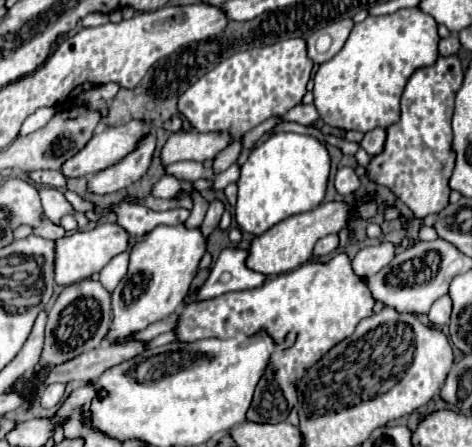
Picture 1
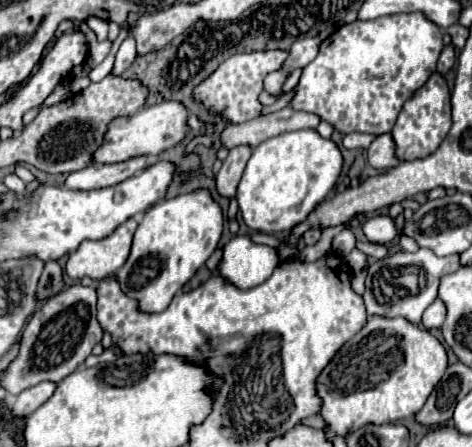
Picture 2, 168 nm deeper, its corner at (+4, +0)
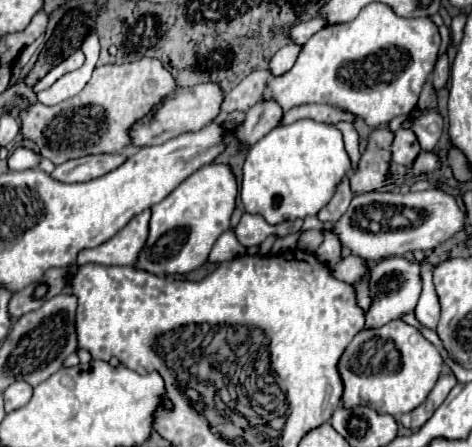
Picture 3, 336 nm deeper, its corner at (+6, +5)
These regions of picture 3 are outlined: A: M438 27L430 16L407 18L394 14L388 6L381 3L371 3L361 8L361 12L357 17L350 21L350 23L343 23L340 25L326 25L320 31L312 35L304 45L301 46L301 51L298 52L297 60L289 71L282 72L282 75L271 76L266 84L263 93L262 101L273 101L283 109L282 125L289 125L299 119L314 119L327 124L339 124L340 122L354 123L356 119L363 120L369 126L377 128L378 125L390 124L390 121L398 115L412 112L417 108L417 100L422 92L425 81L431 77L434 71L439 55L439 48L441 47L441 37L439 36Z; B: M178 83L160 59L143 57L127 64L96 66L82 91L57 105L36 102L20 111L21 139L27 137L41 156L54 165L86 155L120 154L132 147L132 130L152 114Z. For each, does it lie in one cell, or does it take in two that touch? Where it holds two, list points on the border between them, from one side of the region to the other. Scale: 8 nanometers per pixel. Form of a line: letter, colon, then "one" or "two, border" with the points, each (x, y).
A: two, border (284, 112), (305, 103), (326, 103), (344, 108), (357, 118)
B: one

